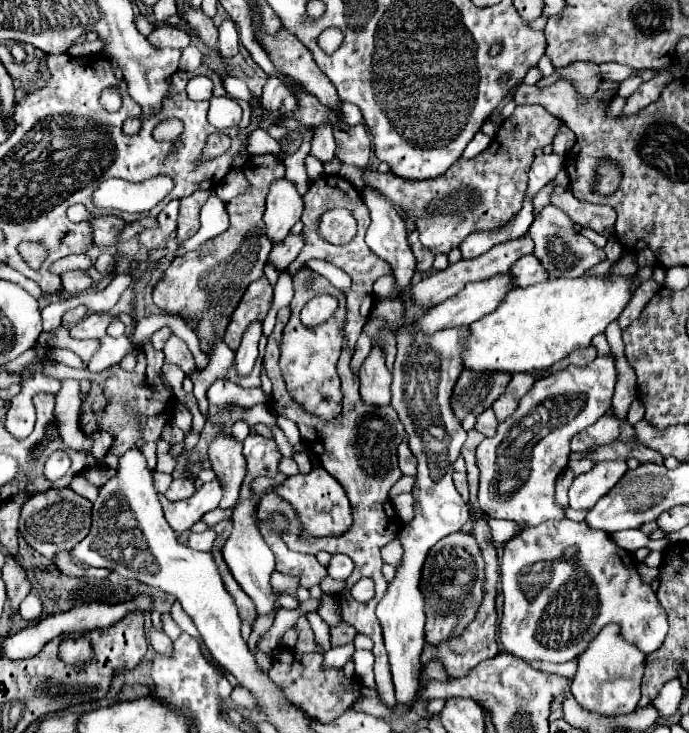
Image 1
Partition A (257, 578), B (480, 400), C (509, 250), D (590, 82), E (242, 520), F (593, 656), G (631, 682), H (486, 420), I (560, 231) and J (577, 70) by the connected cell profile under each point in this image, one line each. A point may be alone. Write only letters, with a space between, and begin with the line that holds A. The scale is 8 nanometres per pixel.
A E
B
C
D J
F G
H
I

